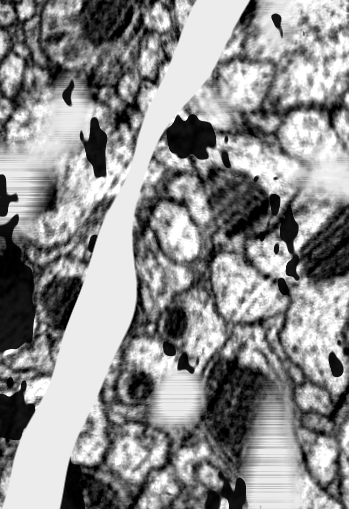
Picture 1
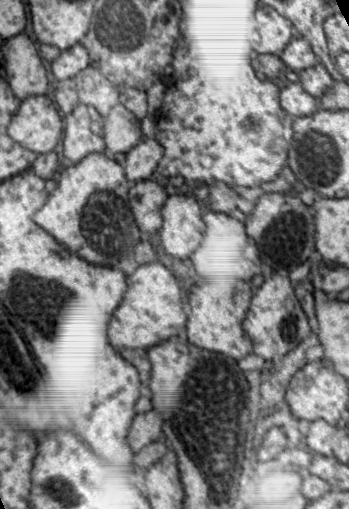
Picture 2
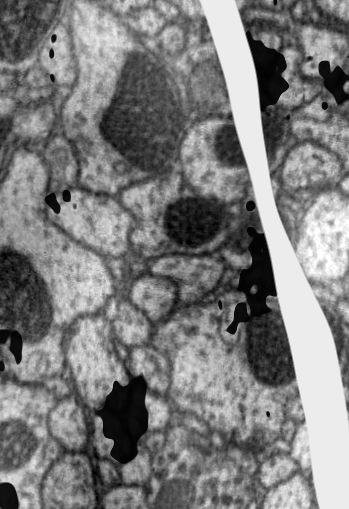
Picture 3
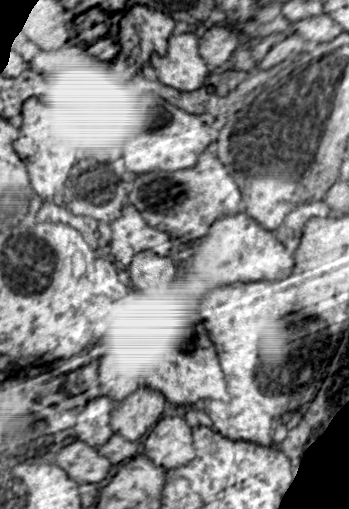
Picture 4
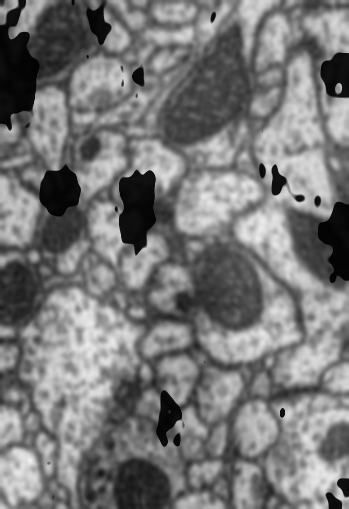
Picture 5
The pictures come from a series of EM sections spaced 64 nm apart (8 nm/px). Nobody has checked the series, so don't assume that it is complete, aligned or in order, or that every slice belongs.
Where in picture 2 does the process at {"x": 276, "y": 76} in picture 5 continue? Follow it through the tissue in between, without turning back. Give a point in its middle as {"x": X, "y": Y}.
{"x": 144, "y": 457}

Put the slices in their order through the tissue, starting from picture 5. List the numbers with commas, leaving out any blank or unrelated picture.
5, 2, 1, 4, 3

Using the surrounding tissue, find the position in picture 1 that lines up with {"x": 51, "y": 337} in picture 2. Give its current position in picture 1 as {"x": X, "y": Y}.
{"x": 338, "y": 278}

